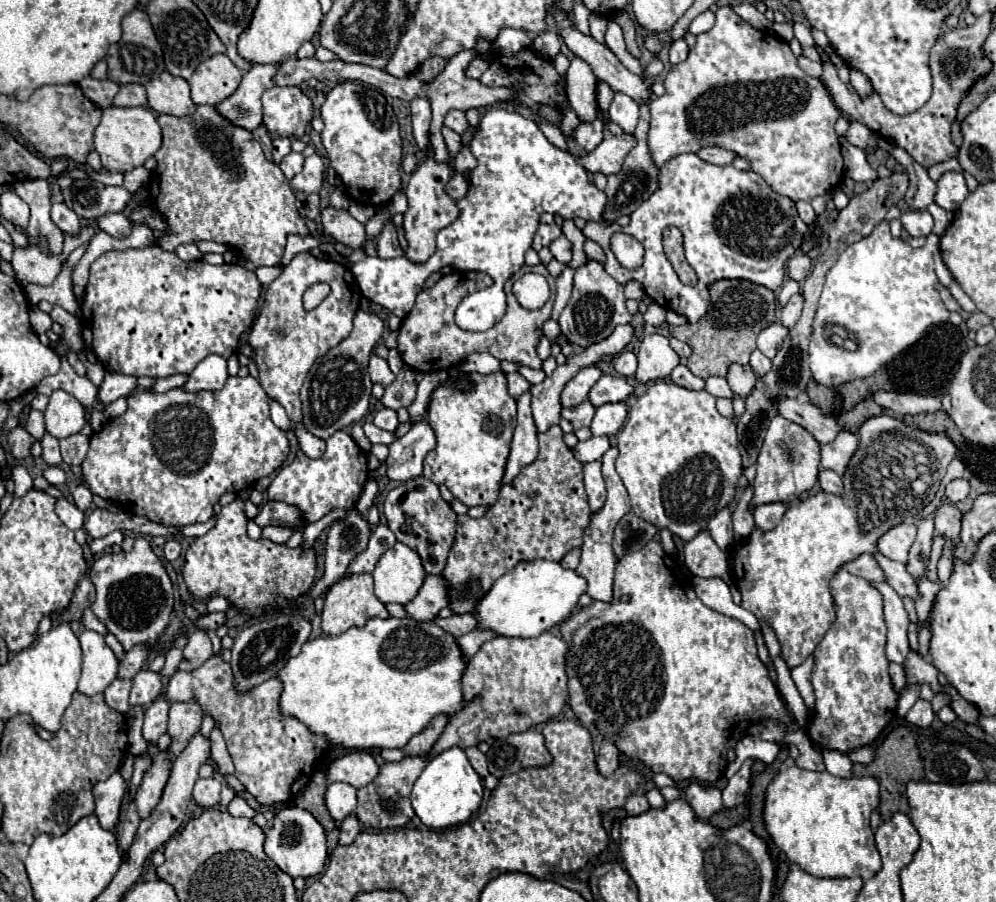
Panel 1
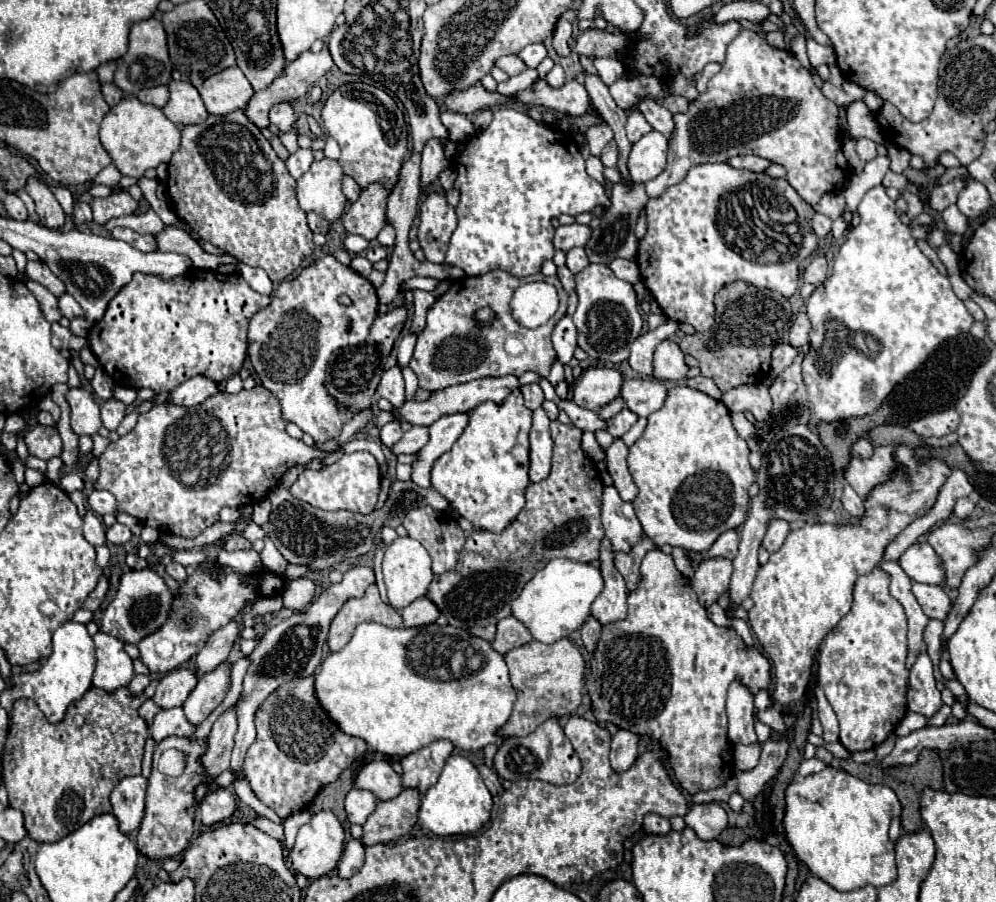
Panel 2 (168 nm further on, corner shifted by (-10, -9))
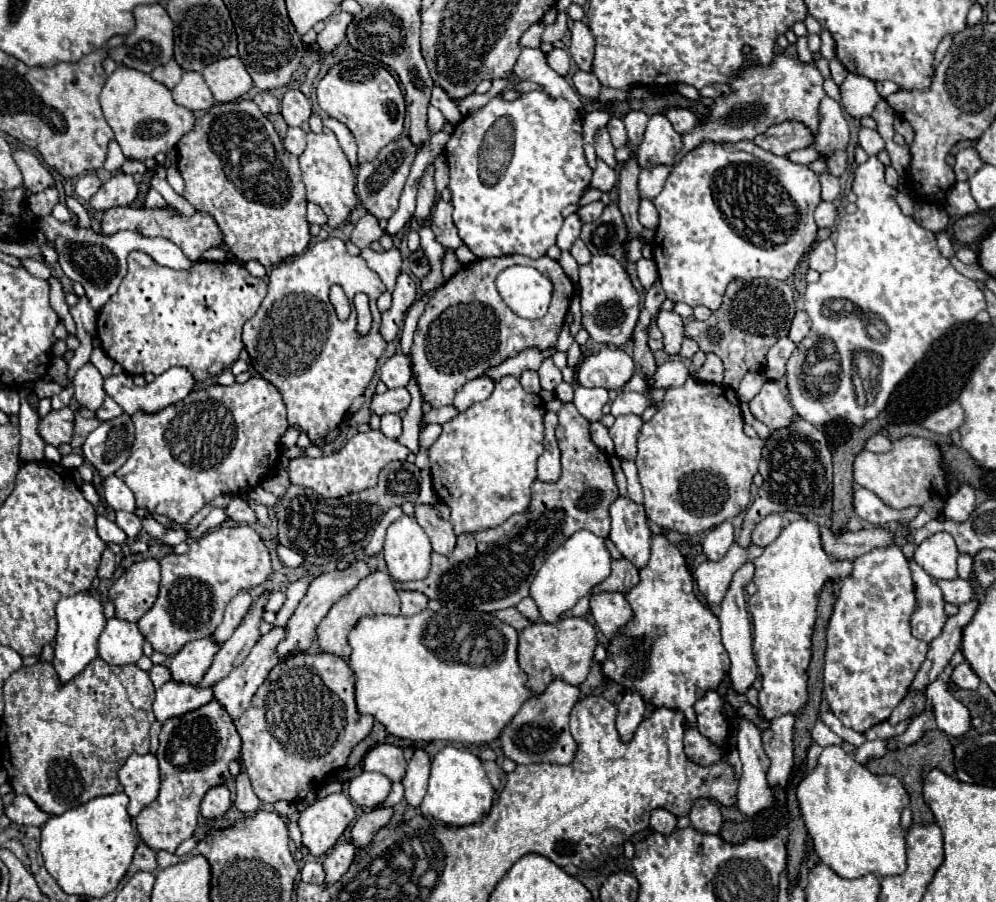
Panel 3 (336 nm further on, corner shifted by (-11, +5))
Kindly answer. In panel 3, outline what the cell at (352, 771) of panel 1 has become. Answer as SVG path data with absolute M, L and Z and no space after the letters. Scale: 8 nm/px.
M377 744L369 750L369 754L363 760L363 770L367 772L381 772L391 782L401 782L405 776L405 758L403 750L393 744Z

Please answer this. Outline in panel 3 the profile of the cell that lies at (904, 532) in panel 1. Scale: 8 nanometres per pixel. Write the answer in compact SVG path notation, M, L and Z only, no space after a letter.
M947 532L925 538L913 554L913 560L935 580L957 578L957 546Z

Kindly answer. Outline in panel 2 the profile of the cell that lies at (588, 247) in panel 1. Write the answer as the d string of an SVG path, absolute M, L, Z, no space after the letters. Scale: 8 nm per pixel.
M616 258L612 264L610 264L612 272L620 278L620 280L626 280L630 284L636 284L640 280L640 270L638 270L638 264L634 260L622 260L622 258Z

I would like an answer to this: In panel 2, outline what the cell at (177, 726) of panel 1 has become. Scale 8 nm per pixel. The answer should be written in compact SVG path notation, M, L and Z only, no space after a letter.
M222 662L212 672L200 676L198 686L192 690L192 694L188 696L188 700L182 706L186 712L186 718L194 726L200 726L202 720L212 710L216 710L216 706L222 704L222 700L228 692L228 686L230 686L230 670L232 670L232 664Z

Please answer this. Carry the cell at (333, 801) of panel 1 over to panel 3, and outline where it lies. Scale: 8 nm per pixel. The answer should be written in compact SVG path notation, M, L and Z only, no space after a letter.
M363 772L349 780L349 796L361 808L373 808L385 802L391 782L379 772Z

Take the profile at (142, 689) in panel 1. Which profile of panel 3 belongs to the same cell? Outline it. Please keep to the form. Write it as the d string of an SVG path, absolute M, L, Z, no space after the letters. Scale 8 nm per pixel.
M201 638L185 644L185 648L177 652L169 664L171 680L195 686L203 678L203 672L211 666L217 650L219 644L215 644L213 638Z

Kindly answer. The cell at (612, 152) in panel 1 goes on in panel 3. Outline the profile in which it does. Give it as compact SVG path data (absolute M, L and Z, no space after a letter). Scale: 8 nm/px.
M663 114L651 116L643 140L637 146L639 166L647 168L649 160L659 160L661 156L667 156L673 148L677 148L677 132L673 130L671 122Z

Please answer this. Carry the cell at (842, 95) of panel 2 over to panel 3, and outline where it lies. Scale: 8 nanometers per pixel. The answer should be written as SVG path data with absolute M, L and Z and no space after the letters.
M849 72L839 88L841 88L843 108L855 118L869 116L875 110L875 106L883 100L875 88L875 82L859 74Z

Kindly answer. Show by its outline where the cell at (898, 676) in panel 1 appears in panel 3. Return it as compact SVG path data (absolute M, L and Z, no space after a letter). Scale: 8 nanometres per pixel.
M909 560L909 568L917 598L917 610L911 616L911 632L915 638L923 642L931 642L935 636L939 636L943 628L943 620L947 620L943 612L945 600L935 580L915 560Z

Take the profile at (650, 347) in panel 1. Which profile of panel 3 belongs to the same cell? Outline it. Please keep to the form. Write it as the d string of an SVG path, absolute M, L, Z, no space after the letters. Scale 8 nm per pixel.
M659 312L657 326L663 332L663 350L671 356L679 354L683 344L683 320L675 312Z

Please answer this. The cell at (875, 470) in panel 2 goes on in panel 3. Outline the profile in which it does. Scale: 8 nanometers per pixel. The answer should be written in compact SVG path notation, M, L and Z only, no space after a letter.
M903 436L899 440L893 440L891 450L883 454L869 450L859 452L855 456L855 482L877 494L891 508L921 506L919 516L911 522L911 528L921 528L925 522L935 518L947 500L945 478L941 470L941 452L933 442L917 436Z

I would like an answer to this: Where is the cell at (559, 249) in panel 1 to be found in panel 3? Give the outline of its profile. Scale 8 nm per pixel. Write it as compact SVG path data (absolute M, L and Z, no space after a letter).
M575 240L573 248L571 248L571 256L577 260L577 264L589 264L589 260L591 260L591 252L583 244L583 240Z

